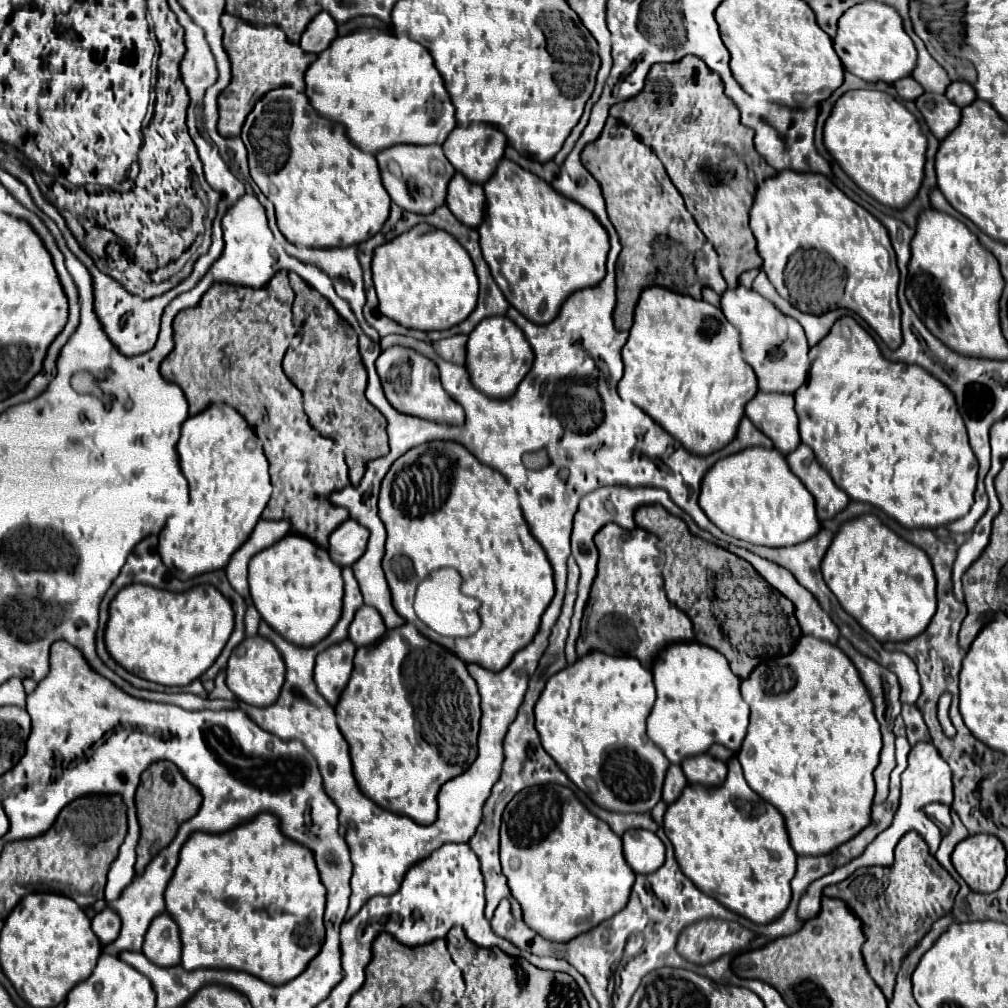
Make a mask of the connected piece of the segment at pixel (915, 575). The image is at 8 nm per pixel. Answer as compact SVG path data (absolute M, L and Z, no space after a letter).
M875 515L841 525L825 553L821 571L841 607L881 643L901 643L921 635L935 615L935 573L929 557L895 535Z

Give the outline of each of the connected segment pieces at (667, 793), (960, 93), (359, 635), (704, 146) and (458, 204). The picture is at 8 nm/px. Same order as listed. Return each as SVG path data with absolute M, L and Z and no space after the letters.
M671 765L671 767L667 769L667 775L665 775L663 801L665 801L667 805L675 803L675 801L679 799L681 791L683 791L685 787L687 787L687 779L685 779L685 775L683 775L681 767L679 767L679 765Z
M955 81L947 87L947 99L953 101L957 107L967 107L969 103L973 103L977 99L973 87L969 87L969 83L961 83L961 81Z
M361 605L349 627L349 641L353 641L355 647L365 647L377 643L381 635L385 635L385 625L381 615L377 615L373 607Z
M695 55L675 63L655 63L649 75L653 71L669 75L673 87L643 87L639 95L613 105L609 115L629 125L657 153L669 179L683 195L689 213L717 251L727 289L735 289L743 271L761 267L749 229L749 209L757 183L745 161L751 157L755 133L739 123L739 109L723 93L721 77Z
M455 173L447 189L447 207L463 225L473 229L479 227L485 213L483 187L469 183L461 173Z

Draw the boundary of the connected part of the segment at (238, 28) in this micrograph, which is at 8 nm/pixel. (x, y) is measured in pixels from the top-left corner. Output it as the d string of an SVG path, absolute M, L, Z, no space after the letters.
M223 13L221 27L225 31L223 47L231 59L231 83L223 91L229 99L245 99L251 111L253 105L271 89L293 87L297 91L305 91L303 75L309 63L317 59L315 53L307 53L299 45L289 43L279 27L253 27L229 13Z

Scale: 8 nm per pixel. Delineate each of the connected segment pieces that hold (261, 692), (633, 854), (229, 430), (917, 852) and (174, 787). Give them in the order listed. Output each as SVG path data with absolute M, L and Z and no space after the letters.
M259 635L251 639L243 639L229 657L227 665L227 687L235 695L237 701L243 701L253 707L269 707L277 701L279 691L285 681L285 663L275 649L275 645Z
M631 829L623 835L623 855L635 873L649 875L665 861L661 839L645 829Z
M209 407L201 415L189 417L181 427L181 439L177 443L179 465L187 479L187 491L191 501L181 505L181 501L167 501L167 521L163 531L159 533L159 555L169 569L169 573L187 581L201 573L217 571L227 567L231 555L249 539L253 527L257 525L269 497L271 497L271 481L269 481L269 463L263 455L261 441L253 433L253 429L233 411L233 407Z
M909 831L895 847L895 863L891 867L861 867L849 879L829 885L823 895L841 899L861 919L867 937L863 959L869 975L879 985L887 999L893 997L895 977L905 955L917 947L931 925L953 909L953 899L959 891L957 881L937 863L923 839Z
M159 761L159 763L153 763L141 775L141 783L139 783L137 793L135 793L135 805L137 805L139 827L141 827L135 873L143 875L147 863L173 841L179 825L197 813L197 809L201 805L201 795L191 783L185 781L185 777L179 773L179 769L173 763Z

